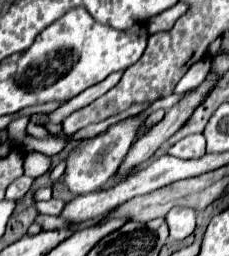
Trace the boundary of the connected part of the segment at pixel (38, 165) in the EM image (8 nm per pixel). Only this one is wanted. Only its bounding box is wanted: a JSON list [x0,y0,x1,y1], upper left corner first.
[24,152,50,178]

